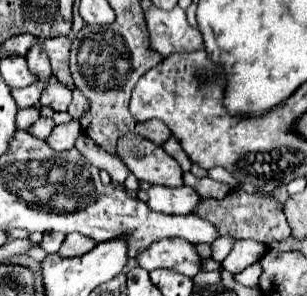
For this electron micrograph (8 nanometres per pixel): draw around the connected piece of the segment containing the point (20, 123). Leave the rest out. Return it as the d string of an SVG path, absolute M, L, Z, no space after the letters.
M31 107L20 109L16 115L16 125L18 130L27 130L34 122L40 118L38 109Z

